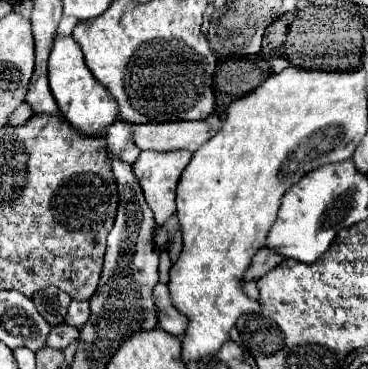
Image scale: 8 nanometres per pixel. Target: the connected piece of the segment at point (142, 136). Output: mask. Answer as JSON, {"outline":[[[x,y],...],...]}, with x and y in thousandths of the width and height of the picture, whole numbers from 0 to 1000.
{"outline":[[[554,325],[538,331],[467,331],[418,341],[364,341],[364,390],[380,407],[516,407],[533,412],[571,379],[571,352]]]}

